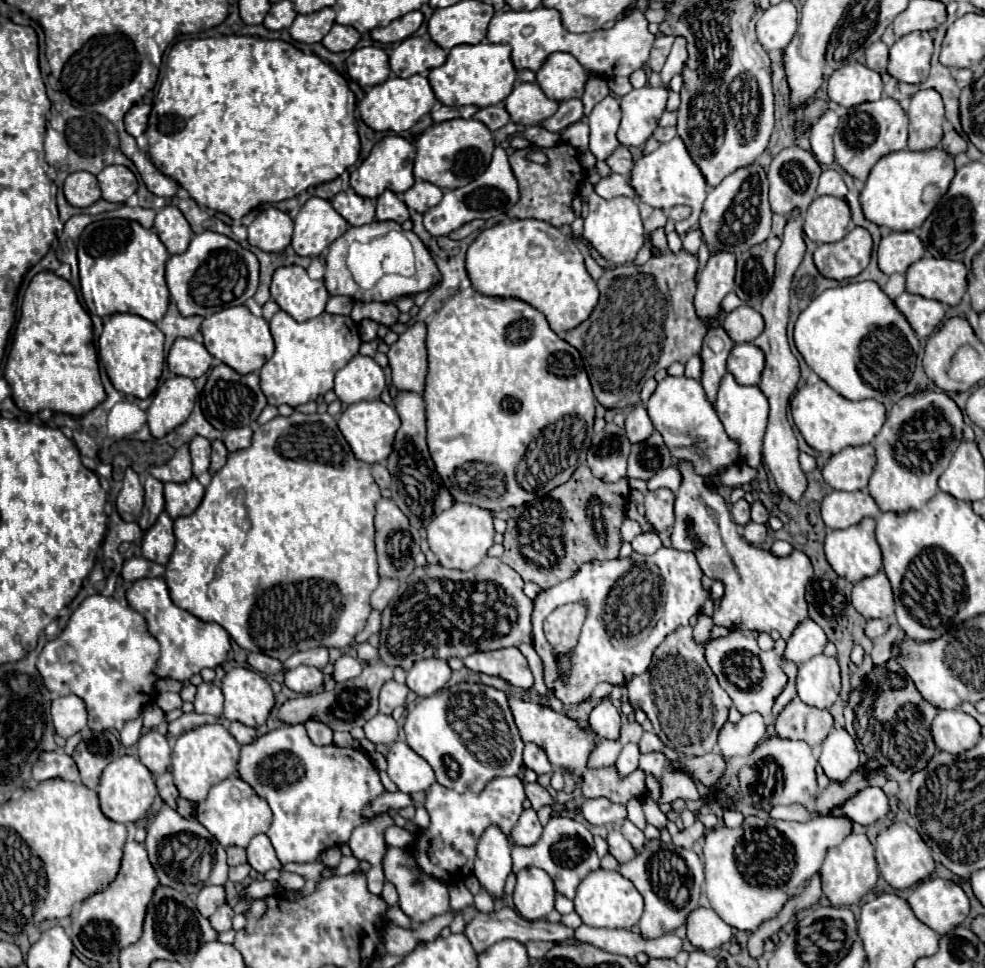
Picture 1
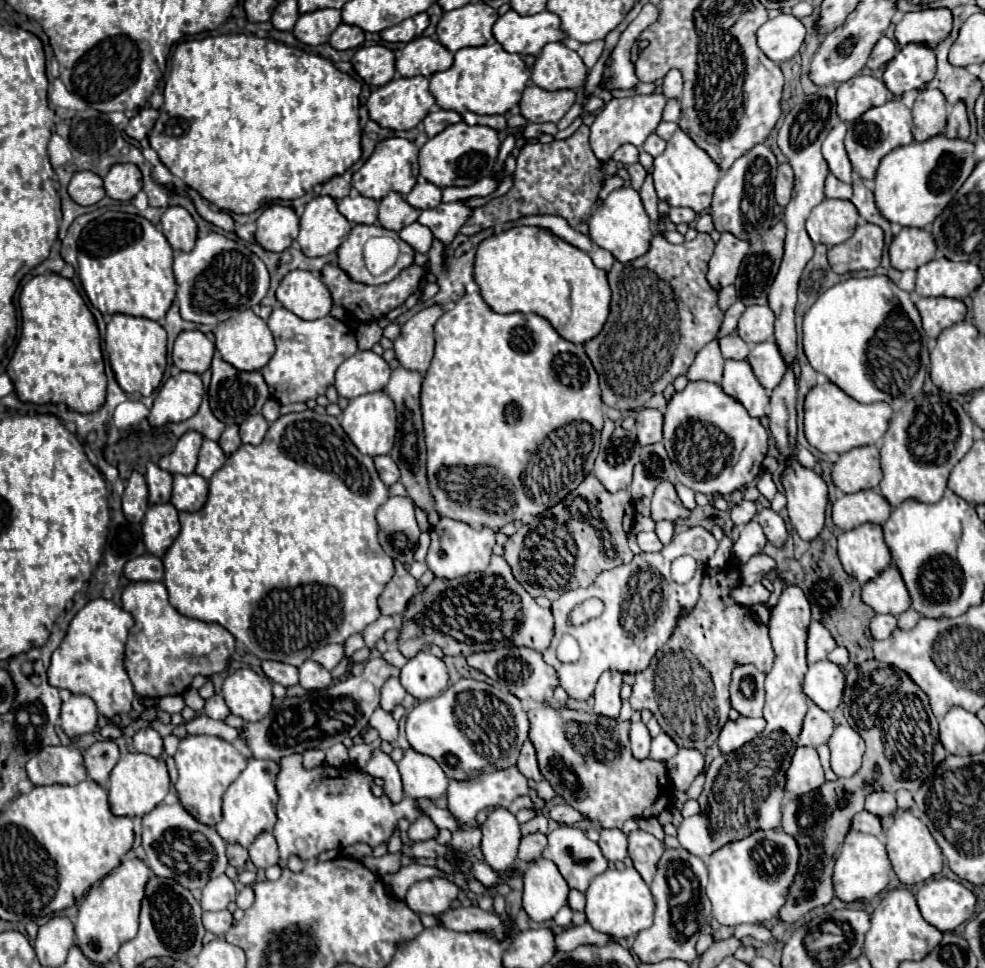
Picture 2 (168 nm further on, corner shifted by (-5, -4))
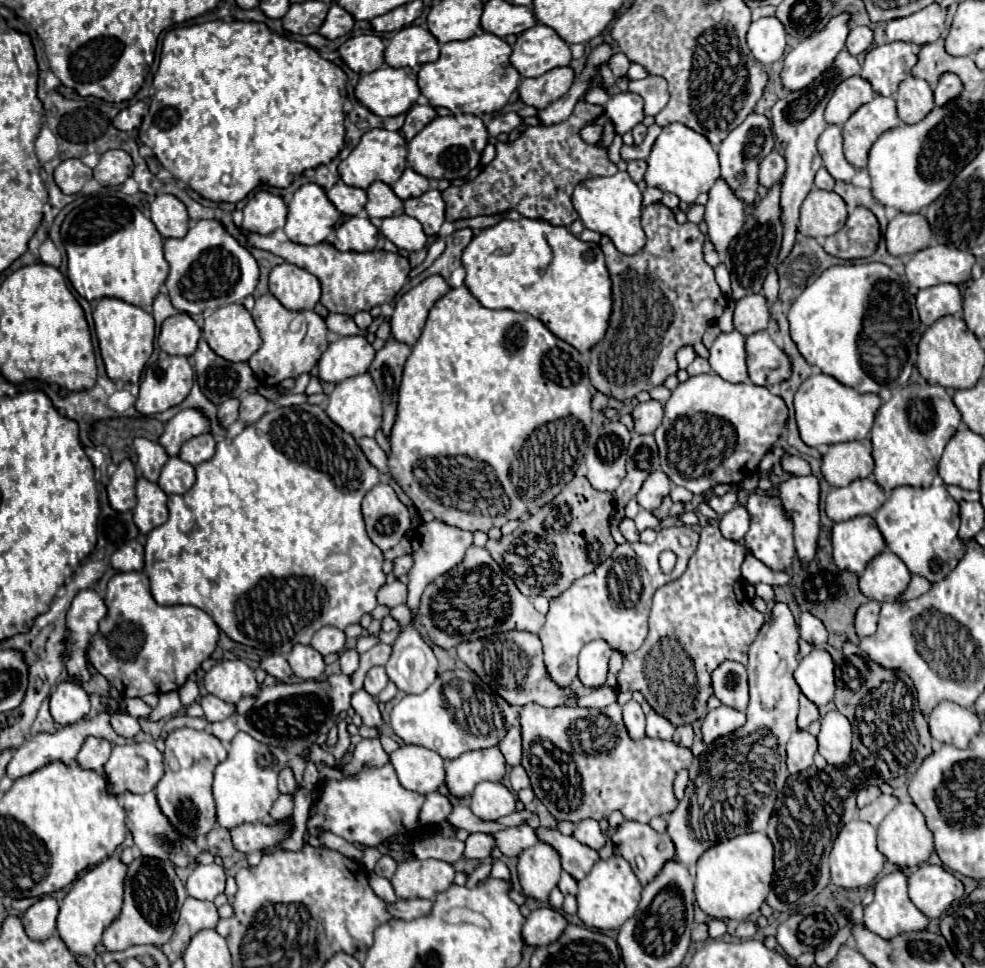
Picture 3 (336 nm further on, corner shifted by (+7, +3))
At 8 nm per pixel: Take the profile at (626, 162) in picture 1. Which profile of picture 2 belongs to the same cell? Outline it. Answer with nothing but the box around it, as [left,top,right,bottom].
[628,163,646,191]

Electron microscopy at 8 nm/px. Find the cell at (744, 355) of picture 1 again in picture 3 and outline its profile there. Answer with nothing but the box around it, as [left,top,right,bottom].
[746,330,790,386]

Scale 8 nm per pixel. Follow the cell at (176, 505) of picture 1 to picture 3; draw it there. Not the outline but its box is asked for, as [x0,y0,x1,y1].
[158,458,196,494]

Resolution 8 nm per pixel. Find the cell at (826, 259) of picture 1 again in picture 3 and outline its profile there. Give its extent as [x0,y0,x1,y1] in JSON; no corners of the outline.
[822,208,880,260]

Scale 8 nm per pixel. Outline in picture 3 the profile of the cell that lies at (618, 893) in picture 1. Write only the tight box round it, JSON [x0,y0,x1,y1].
[578,856,642,930]

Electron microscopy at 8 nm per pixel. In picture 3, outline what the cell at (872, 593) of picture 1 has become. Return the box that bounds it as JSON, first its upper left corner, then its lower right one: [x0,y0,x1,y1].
[858,550,912,602]

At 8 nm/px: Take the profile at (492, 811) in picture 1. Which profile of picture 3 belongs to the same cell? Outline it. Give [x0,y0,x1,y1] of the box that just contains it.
[444,748,506,798]

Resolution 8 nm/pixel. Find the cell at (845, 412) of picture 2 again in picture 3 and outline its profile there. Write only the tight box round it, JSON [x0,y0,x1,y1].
[794,374,882,446]

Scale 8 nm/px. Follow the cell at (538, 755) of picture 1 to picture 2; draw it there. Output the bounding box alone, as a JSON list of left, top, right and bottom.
[516,739,542,781]

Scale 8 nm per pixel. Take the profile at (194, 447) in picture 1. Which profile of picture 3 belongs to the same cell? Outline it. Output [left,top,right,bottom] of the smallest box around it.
[180,434,216,466]

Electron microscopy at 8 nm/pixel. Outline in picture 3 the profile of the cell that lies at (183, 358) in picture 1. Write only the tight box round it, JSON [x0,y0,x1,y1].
[158,314,202,356]

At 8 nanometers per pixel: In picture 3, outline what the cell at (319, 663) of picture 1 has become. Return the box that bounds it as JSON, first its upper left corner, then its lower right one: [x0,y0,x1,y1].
[310,628,346,656]

